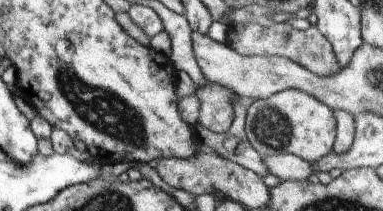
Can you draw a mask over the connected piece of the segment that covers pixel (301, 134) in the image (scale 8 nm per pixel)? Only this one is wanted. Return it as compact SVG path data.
M283 90L264 100L253 100L244 119L248 142L260 156L295 154L308 162L332 151L335 128L332 110L301 90Z

